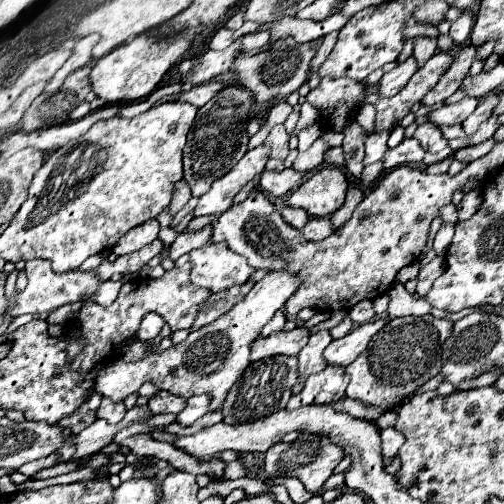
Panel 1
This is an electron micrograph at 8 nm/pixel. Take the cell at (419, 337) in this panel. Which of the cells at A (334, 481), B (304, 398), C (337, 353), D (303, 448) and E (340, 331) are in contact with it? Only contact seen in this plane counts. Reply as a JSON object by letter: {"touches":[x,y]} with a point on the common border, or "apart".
{"A":"apart","B":{"touches":[348,381]},"C":{"touches":[368,343]},"D":"apart","E":"apart"}

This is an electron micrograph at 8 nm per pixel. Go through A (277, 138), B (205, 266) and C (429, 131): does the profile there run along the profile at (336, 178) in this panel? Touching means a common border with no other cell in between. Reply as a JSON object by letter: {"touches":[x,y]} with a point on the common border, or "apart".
{"A":"apart","B":"apart","C":"apart"}

